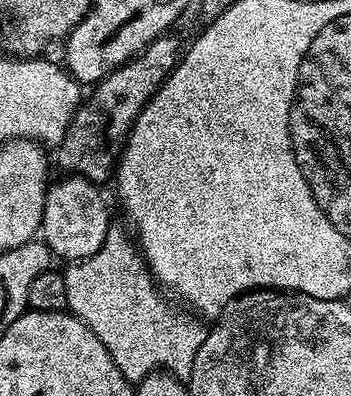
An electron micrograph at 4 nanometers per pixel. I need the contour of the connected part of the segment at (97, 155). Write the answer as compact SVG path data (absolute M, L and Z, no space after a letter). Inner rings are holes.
M164 34L149 42L132 60L107 73L98 84L90 89L91 97L84 99L69 126L65 138L57 145L59 164L67 174L84 176L94 184L102 185L103 180L110 181L115 175L115 165L119 153L123 151L131 127L141 110L152 96L167 81L167 76L181 59L181 47L175 34Z

